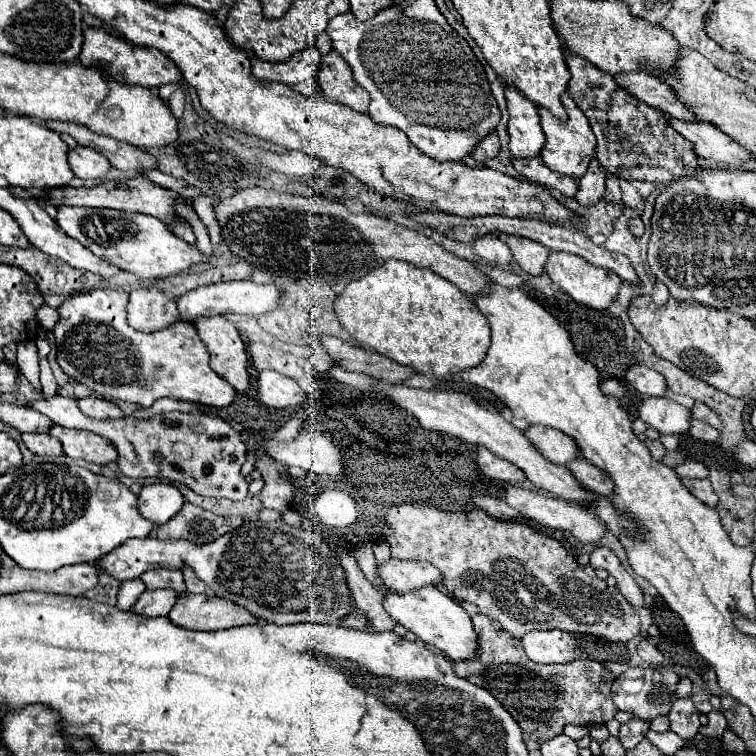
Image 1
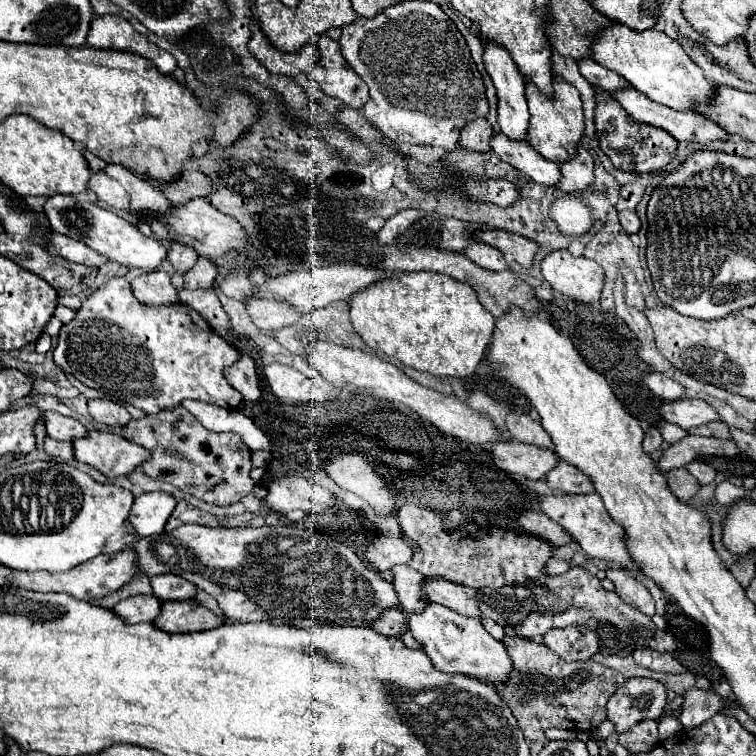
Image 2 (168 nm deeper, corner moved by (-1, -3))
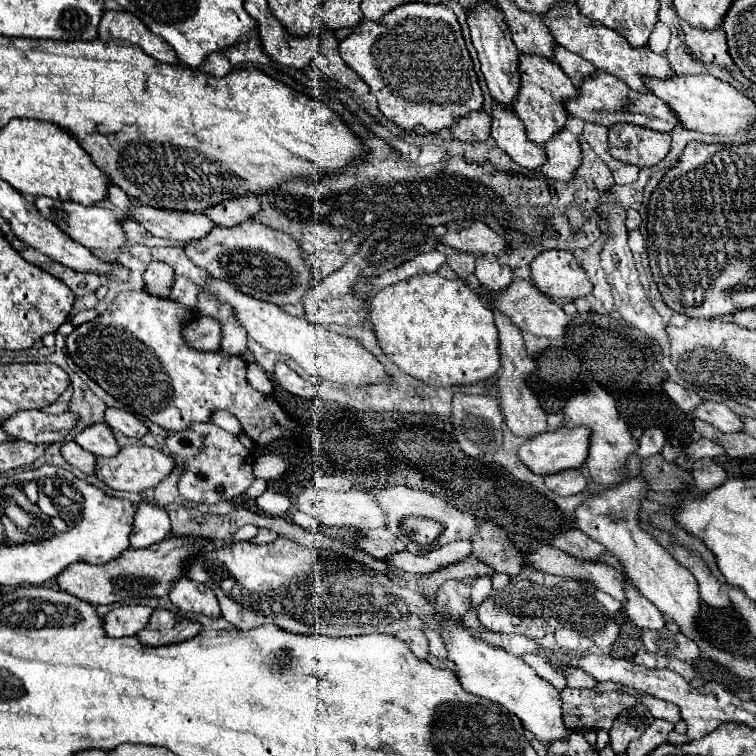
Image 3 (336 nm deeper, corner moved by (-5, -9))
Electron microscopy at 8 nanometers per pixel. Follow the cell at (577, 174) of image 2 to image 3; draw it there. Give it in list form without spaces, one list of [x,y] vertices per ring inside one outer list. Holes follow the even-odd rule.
[[[568,128],[558,132],[554,140],[546,142],[544,150],[546,164],[542,166],[542,174],[552,180],[570,180],[576,168],[582,164],[580,142]]]

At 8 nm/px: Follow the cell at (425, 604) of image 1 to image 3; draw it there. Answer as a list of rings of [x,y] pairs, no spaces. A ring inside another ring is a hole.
[[[448,620],[444,624],[442,638],[448,650],[448,658],[456,662],[456,674],[466,692],[502,704],[508,712],[520,718],[522,726],[532,732],[538,742],[546,746],[556,740],[568,740],[572,730],[562,720],[560,692],[548,680],[540,678],[522,658],[512,656],[502,648],[494,648],[474,640],[466,630],[458,628],[454,620]]]

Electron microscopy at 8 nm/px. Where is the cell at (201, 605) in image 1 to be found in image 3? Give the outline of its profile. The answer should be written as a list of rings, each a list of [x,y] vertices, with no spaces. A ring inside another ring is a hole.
[[[156,608],[156,610],[152,610],[150,622],[146,624],[146,628],[142,628],[136,634],[136,638],[144,646],[168,646],[168,644],[184,642],[184,640],[196,636],[198,632],[200,632],[198,622],[192,622],[182,616],[178,618],[176,614],[172,614],[164,608]]]

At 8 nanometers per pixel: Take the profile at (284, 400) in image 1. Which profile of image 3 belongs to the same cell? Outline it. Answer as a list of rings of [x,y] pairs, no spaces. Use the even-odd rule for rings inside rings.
[[[276,362],[274,378],[276,378],[276,382],[278,382],[284,390],[288,390],[288,392],[292,392],[292,394],[296,394],[296,396],[304,396],[304,398],[312,398],[312,396],[314,396],[314,384],[308,382],[308,380],[304,380],[304,378],[300,378],[300,376],[298,376],[294,370],[290,370],[284,362]]]

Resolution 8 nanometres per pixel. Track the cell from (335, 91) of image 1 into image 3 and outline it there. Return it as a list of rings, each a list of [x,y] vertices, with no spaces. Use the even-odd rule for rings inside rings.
[[[320,28],[316,30],[318,40],[318,56],[312,60],[312,68],[324,72],[328,78],[334,78],[346,84],[356,94],[368,94],[368,84],[340,58],[338,54],[338,40],[332,30]]]

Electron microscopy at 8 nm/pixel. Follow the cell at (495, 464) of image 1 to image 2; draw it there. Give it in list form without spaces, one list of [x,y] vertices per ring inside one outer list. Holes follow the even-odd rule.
[[[498,442],[492,446],[492,458],[496,468],[520,474],[530,480],[540,480],[558,464],[556,452],[520,442]]]

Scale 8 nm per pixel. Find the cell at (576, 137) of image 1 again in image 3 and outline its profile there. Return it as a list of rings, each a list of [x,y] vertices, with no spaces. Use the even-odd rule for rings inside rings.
[[[520,54],[518,72],[520,72],[520,90],[514,100],[514,112],[524,122],[530,140],[538,146],[544,146],[554,136],[554,132],[566,126],[568,112],[564,110],[562,100],[574,98],[578,94],[576,86],[554,60],[536,54]]]

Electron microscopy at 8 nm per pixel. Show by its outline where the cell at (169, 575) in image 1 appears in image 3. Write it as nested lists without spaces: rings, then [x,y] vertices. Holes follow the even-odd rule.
[[[182,578],[174,584],[174,588],[170,590],[170,600],[182,612],[220,618],[218,600],[214,598],[214,592],[210,590],[210,586],[198,584],[190,578]]]

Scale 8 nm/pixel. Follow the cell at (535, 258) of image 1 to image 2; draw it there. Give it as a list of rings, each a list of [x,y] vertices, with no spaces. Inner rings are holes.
[[[480,230],[476,240],[498,248],[504,256],[512,256],[512,260],[518,262],[522,268],[532,268],[534,256],[540,248],[534,240],[504,230]]]

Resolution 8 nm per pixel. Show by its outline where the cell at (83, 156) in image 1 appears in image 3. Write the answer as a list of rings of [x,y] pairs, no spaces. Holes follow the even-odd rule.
[[[132,200],[130,212],[132,212],[134,222],[142,224],[148,232],[152,232],[154,236],[178,242],[178,244],[200,240],[202,236],[208,236],[210,230],[216,226],[212,220],[206,220],[206,214],[156,210],[136,200]]]

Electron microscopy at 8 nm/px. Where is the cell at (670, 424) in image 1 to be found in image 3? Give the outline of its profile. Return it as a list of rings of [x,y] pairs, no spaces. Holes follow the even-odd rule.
[[[714,400],[702,402],[694,410],[694,416],[712,424],[712,426],[716,426],[722,432],[744,432],[742,418],[722,402],[714,402]]]

